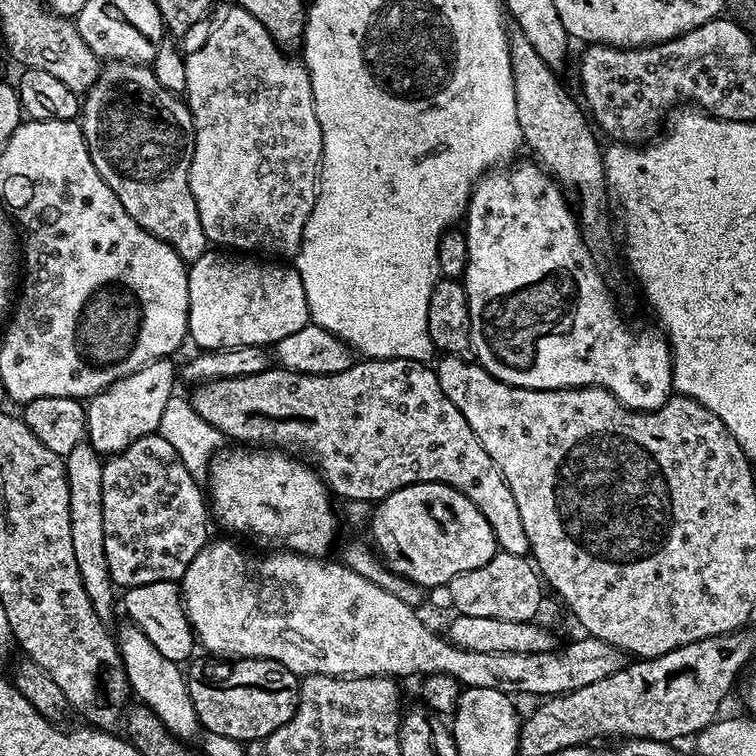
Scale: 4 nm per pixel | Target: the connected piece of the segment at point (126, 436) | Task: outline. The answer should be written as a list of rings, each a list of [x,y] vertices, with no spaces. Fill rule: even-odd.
[[[168,358],[150,362],[134,374],[118,378],[118,382],[106,386],[87,401],[86,440],[94,451],[101,454],[121,452],[130,446],[130,442],[153,435],[159,429],[162,410],[166,410],[166,402],[170,402],[174,394],[172,387],[178,384],[178,368],[172,362]]]

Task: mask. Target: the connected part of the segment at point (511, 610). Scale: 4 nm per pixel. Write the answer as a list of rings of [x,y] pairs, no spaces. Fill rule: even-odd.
[[[497,551],[496,556],[486,562],[486,566],[478,566],[478,570],[466,570],[455,576],[448,585],[450,594],[454,597],[454,609],[459,615],[510,618],[529,622],[537,619],[542,577],[528,556]]]

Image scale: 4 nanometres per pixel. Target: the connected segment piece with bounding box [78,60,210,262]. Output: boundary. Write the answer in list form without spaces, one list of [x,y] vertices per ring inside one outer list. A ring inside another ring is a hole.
[[[114,60],[105,63],[101,67],[94,86],[90,86],[88,91],[83,93],[78,123],[82,134],[86,138],[86,146],[90,150],[94,170],[98,170],[98,174],[102,174],[106,186],[110,186],[110,190],[114,190],[118,202],[122,202],[122,206],[126,206],[126,214],[130,214],[130,218],[134,218],[134,222],[138,222],[138,226],[142,226],[150,234],[154,234],[159,240],[166,242],[186,262],[197,260],[202,253],[209,251],[210,245],[206,234],[202,230],[202,222],[198,218],[198,206],[194,202],[194,194],[190,194],[190,166],[194,158],[194,122],[192,121],[192,115],[187,103],[177,93],[163,88],[151,67],[134,64],[131,60]]]

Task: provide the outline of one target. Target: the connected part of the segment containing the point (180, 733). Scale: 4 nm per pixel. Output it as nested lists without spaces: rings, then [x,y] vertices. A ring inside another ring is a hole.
[[[124,622],[121,626],[118,647],[131,695],[154,714],[158,714],[158,718],[164,723],[166,730],[170,730],[170,734],[185,742],[192,742],[197,735],[196,740],[201,735],[202,729],[181,665],[175,660],[164,657],[158,651],[158,646],[154,646],[154,642],[150,642],[150,638],[146,638],[146,634],[142,634],[142,630],[138,630],[131,622]]]

